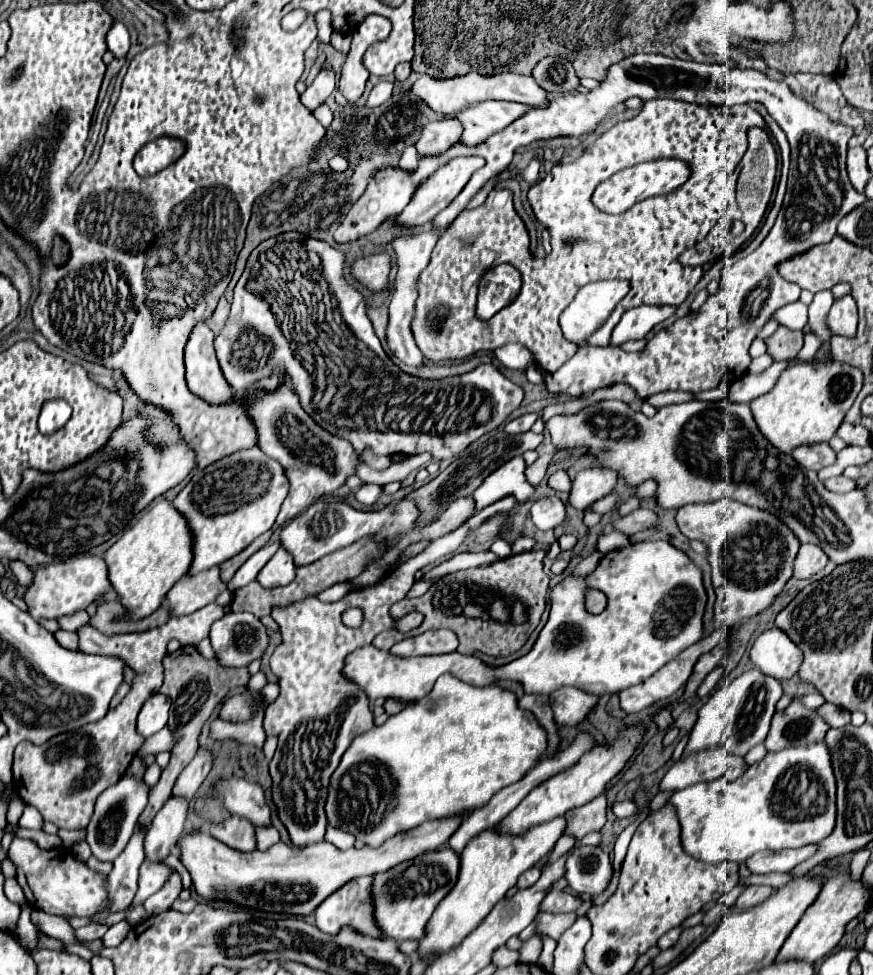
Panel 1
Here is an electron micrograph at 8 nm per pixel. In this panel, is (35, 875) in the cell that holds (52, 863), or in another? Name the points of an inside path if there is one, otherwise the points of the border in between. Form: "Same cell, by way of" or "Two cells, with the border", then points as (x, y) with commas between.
Same cell, by way of (46, 875)

